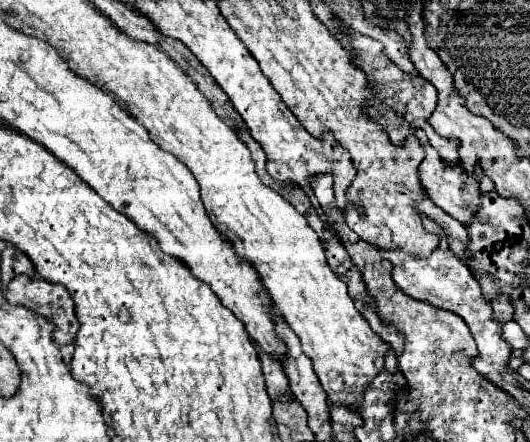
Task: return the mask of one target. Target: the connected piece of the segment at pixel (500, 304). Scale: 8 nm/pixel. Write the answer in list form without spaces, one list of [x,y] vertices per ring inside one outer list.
[[[506,296],[494,298],[492,310],[494,310],[494,318],[496,318],[498,322],[508,322],[508,320],[512,320],[512,304],[510,304],[510,300],[508,300]]]

